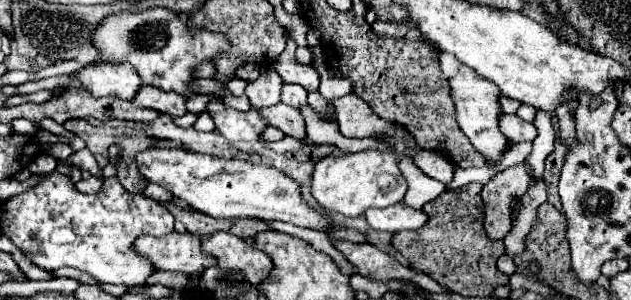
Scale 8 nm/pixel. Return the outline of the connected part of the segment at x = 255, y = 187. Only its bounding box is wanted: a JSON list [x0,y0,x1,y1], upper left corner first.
[135,147,333,231]

